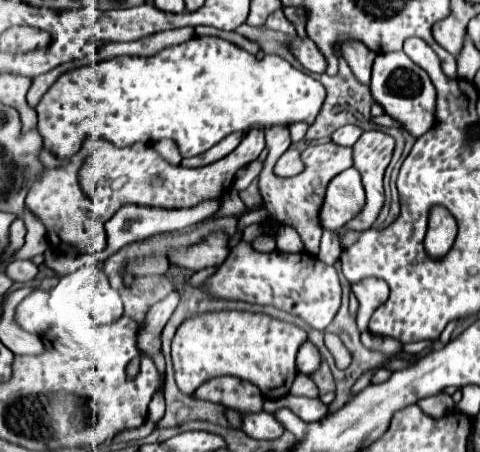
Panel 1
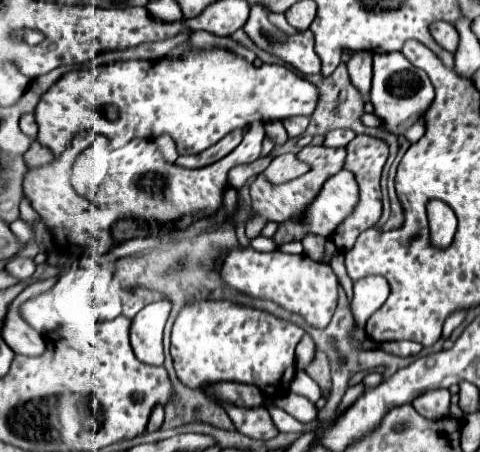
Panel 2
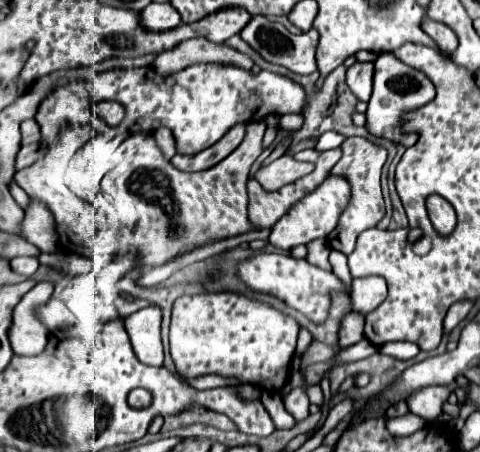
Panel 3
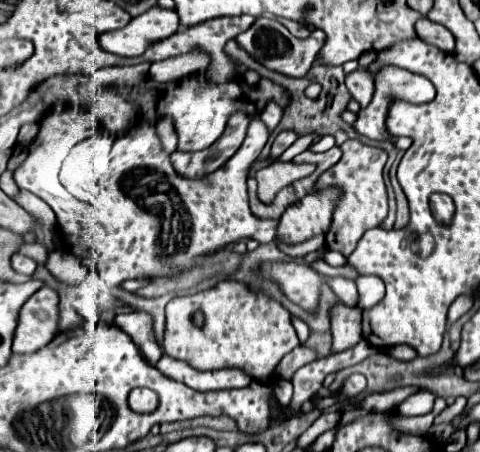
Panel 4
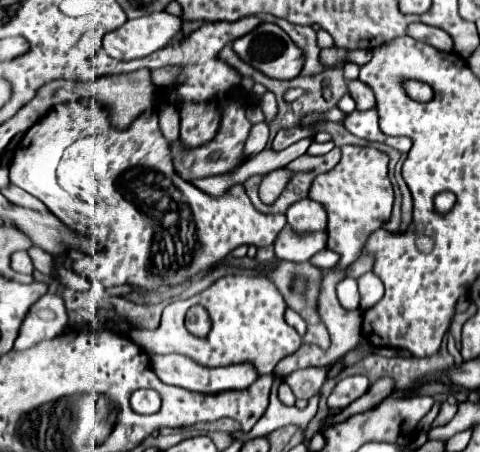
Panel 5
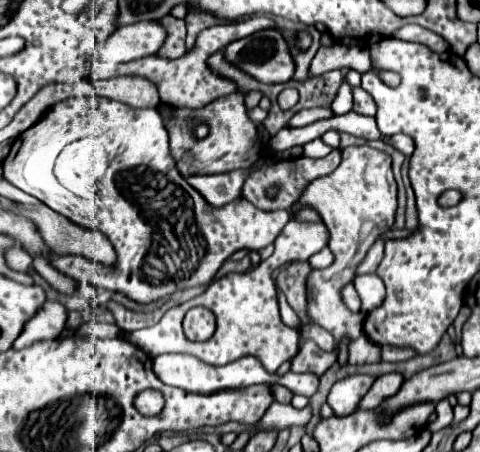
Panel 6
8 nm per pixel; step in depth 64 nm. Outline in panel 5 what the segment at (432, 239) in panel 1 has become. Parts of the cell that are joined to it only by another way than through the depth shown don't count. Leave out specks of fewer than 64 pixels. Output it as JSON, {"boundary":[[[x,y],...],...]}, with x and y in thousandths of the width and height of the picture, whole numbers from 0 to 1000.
{"boundary":[[[925,425],[925,429],[913,429],[904,438],[904,456],[908,456],[908,469],[925,473],[925,469],[938,469],[938,460],[946,456],[950,447],[950,434],[942,434],[942,425]]]}

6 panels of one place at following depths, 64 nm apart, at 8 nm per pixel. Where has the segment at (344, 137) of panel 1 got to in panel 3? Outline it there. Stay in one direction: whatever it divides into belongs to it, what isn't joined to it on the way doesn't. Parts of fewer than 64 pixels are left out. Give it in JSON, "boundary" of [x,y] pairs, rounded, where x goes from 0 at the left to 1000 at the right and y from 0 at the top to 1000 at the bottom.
{"boundary":[[[679,292],[675,301],[667,301],[667,310],[663,310],[658,327],[663,327],[663,332],[688,332],[688,327],[708,327],[708,319],[713,319],[717,310],[721,310],[721,305],[717,305],[713,296],[704,296],[704,292]]]}

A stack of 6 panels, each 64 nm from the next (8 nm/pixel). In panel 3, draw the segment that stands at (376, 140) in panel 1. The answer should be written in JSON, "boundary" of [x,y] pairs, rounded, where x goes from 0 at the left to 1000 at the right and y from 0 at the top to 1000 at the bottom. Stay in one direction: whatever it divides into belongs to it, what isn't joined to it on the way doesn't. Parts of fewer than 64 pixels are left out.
{"boundary":[[[742,301],[742,305],[725,305],[713,319],[713,336],[717,341],[713,341],[708,358],[700,363],[700,372],[692,376],[692,385],[713,385],[725,394],[725,403],[733,412],[733,442],[729,442],[725,460],[717,465],[717,473],[708,478],[700,513],[692,513],[683,522],[683,531],[696,553],[729,562],[738,553],[746,518],[767,504],[779,504],[800,478],[800,442],[796,442],[796,425],[792,425],[792,381],[804,358],[804,327],[779,319],[763,305]]]}

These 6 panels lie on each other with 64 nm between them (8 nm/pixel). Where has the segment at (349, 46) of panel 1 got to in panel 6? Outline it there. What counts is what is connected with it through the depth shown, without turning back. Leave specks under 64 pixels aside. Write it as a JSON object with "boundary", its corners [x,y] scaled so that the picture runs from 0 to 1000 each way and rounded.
{"boundary":[[[738,195],[738,248],[746,252],[767,252],[767,257],[779,257],[783,252],[783,230],[775,221],[775,212],[758,199],[758,195]]]}

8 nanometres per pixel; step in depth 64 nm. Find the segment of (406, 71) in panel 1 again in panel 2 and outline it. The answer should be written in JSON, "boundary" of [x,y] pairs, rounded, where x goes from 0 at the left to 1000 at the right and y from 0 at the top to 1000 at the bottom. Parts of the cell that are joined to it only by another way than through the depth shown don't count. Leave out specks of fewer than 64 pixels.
{"boundary":[[[833,115],[779,119],[779,173],[771,199],[771,226],[779,230],[779,252],[792,257],[813,292],[825,301],[846,301],[854,314],[871,314],[888,292],[883,257],[904,221],[904,195],[875,150],[858,146]]]}

